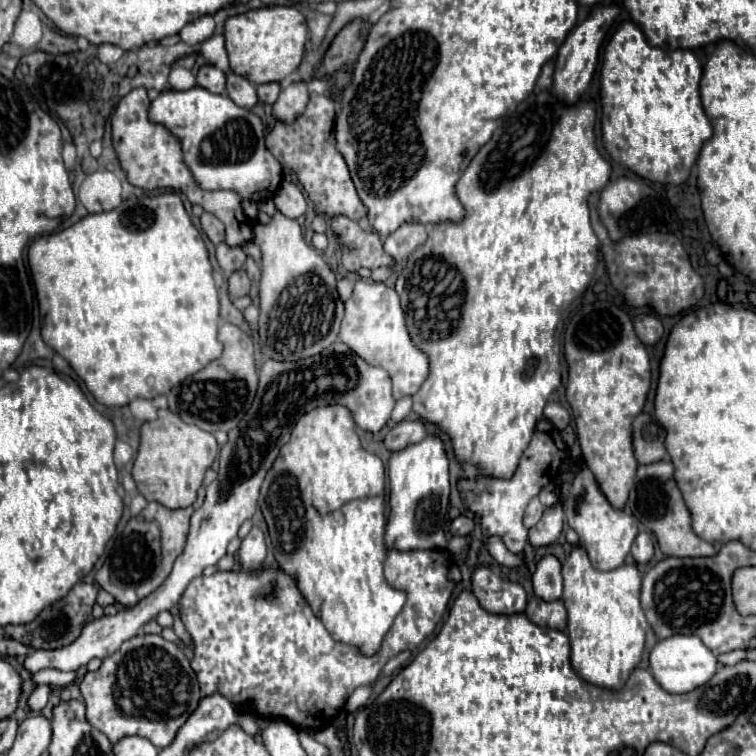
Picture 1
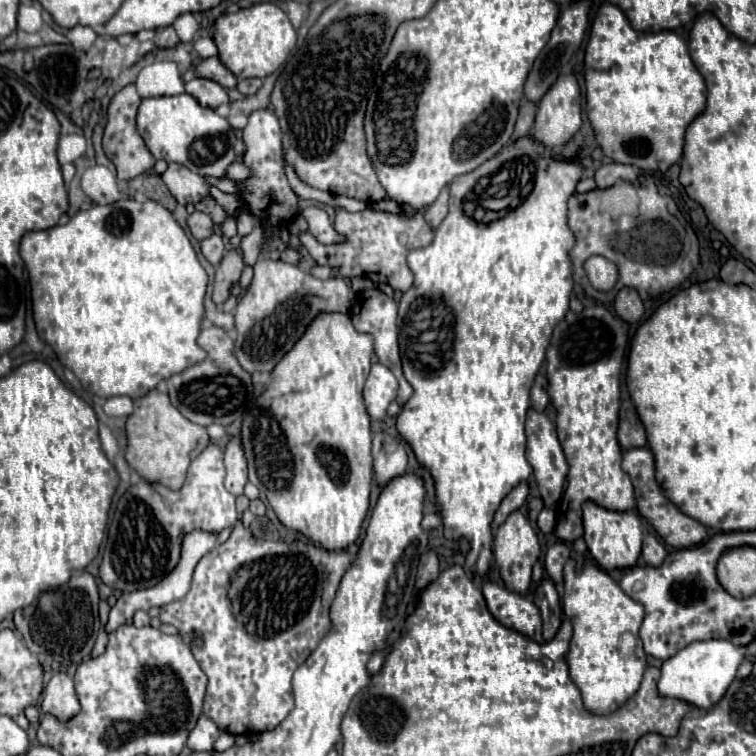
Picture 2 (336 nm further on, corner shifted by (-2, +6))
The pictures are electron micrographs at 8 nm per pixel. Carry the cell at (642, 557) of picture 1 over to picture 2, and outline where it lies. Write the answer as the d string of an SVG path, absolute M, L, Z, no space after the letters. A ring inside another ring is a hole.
M647 535L645 541L643 541L643 559L645 559L645 563L647 565L661 565L665 555L667 555L665 547L653 535Z

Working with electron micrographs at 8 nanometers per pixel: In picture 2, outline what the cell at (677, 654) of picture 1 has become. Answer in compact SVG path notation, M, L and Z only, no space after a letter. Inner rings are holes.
M721 639L693 641L687 647L679 649L673 657L663 661L659 693L663 697L675 697L687 701L699 709L711 709L735 679L737 667L741 665L743 657L745 657L745 647L735 647L729 641Z

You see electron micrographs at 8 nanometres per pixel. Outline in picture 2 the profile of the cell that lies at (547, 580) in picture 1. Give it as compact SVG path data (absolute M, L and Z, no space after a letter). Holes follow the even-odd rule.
M555 543L549 547L545 555L545 569L555 583L563 583L563 565L567 559L569 559L569 549L565 543Z

